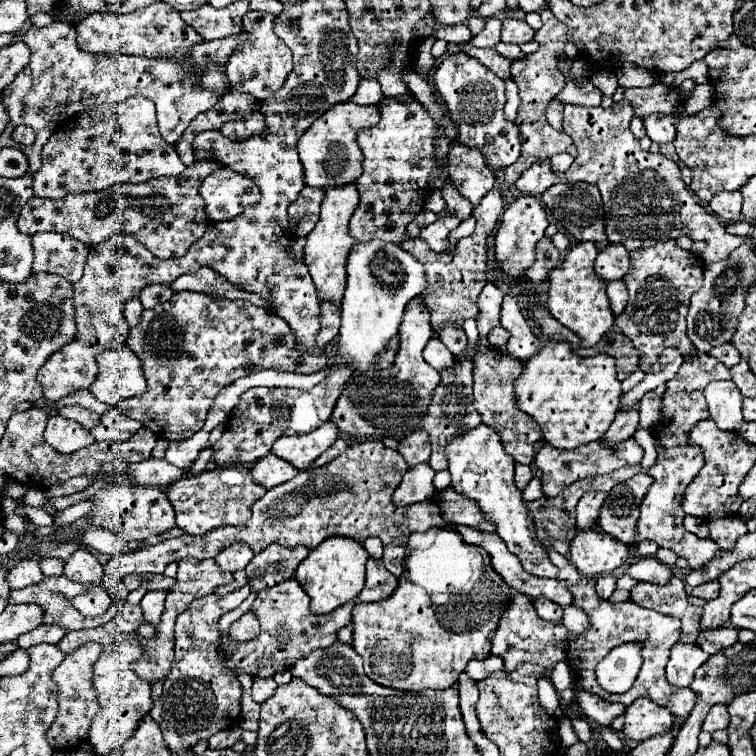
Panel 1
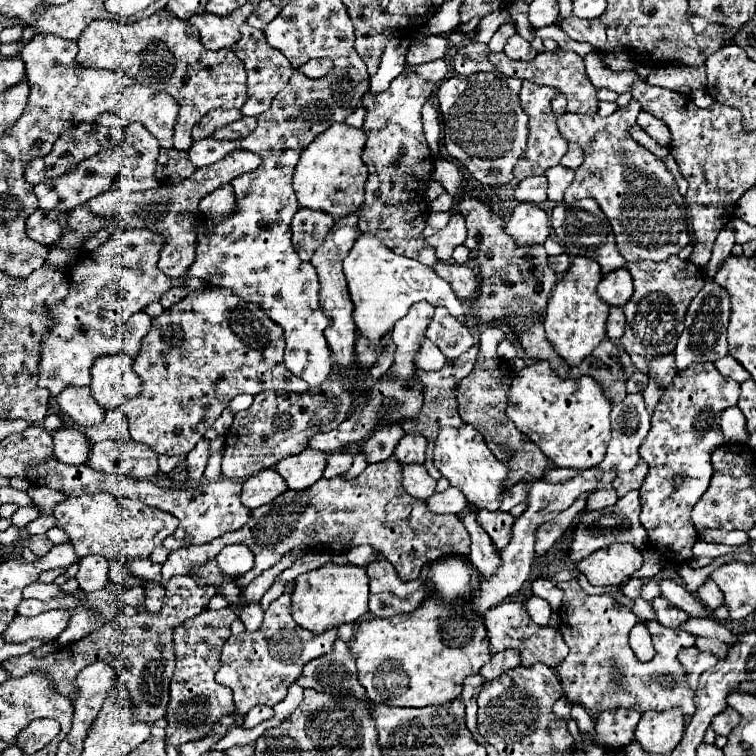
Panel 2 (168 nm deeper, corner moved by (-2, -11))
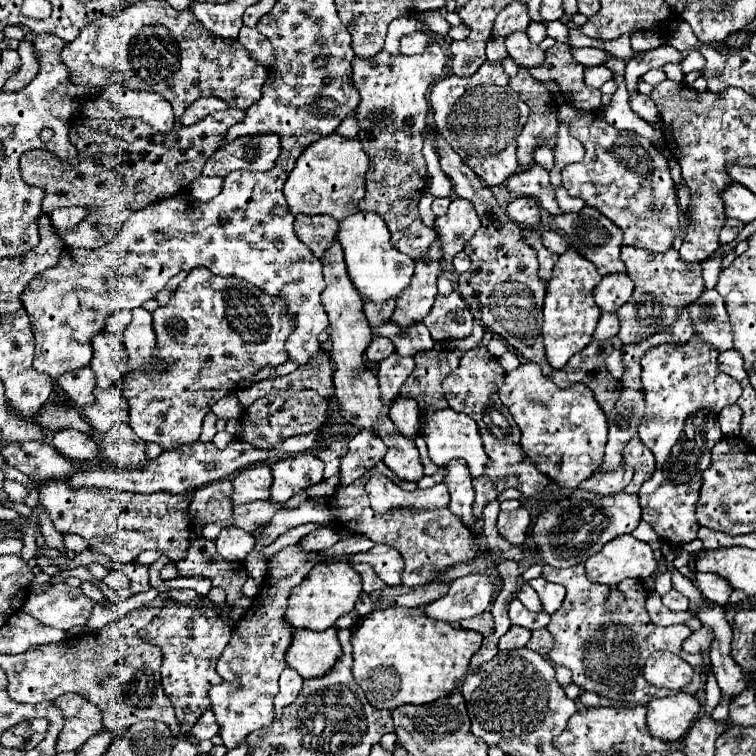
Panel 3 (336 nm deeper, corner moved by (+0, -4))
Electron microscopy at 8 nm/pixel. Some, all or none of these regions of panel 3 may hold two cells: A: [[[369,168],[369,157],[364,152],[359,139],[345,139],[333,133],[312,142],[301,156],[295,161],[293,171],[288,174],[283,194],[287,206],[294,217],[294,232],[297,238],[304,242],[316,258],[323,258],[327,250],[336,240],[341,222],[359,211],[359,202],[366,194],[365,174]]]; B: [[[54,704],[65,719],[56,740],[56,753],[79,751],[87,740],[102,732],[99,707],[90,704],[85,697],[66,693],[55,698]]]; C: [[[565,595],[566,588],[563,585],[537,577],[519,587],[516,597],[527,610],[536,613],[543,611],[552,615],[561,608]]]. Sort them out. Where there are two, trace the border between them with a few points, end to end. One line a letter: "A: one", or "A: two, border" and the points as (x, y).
A: two, border (294, 217), (301, 213), (306, 215), (328, 214), (338, 221)
B: one
C: two, border (529, 583), (538, 596), (542, 610)

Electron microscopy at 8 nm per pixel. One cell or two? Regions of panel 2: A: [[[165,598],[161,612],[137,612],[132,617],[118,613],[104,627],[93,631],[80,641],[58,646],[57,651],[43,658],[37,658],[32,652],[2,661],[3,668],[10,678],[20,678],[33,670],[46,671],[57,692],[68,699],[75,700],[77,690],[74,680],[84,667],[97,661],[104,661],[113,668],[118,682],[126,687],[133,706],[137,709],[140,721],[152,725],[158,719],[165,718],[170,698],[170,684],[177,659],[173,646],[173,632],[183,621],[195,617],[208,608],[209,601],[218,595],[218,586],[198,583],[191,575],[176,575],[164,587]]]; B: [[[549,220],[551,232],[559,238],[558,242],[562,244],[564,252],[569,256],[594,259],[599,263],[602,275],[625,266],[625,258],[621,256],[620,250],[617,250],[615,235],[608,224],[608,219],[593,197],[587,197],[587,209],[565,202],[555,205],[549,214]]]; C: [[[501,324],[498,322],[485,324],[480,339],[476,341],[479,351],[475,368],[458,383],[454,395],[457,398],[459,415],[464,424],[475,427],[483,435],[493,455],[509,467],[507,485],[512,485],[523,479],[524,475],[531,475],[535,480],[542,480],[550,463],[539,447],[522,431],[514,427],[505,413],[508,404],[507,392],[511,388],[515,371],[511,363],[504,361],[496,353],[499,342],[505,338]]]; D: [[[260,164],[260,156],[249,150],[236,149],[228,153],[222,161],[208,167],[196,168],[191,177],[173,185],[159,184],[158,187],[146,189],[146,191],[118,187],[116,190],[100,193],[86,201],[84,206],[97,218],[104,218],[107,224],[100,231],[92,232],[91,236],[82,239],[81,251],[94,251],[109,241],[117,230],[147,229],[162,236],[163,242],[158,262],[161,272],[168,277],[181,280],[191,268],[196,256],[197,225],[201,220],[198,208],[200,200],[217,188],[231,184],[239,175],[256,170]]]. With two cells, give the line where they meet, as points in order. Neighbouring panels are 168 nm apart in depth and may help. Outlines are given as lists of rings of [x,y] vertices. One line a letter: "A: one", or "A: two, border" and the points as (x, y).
A: one
B: one
C: one
D: one

